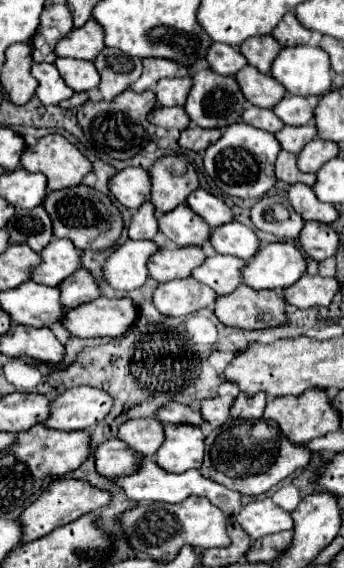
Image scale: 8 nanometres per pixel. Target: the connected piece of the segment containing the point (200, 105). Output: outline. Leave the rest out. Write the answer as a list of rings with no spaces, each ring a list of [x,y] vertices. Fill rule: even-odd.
[[[206,68],[192,76],[192,92],[188,94],[184,108],[186,108],[192,124],[196,124],[200,128],[224,128],[224,126],[238,122],[244,104],[246,104],[246,98],[242,96],[242,92],[232,76],[220,76]]]

